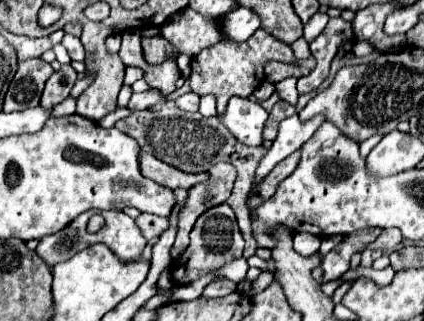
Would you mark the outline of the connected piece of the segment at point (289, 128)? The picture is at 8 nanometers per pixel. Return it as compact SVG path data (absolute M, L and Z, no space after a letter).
M294 113L292 117L284 119L280 123L280 131L278 131L278 137L276 141L272 143L272 147L268 149L268 153L262 157L258 169L256 169L256 175L254 175L254 181L252 181L252 189L250 189L250 195L258 193L258 183L280 163L284 161L288 155L292 155L294 151L298 151L314 133L316 129L326 121L324 115L316 115L312 117L310 121L300 121L300 117Z

